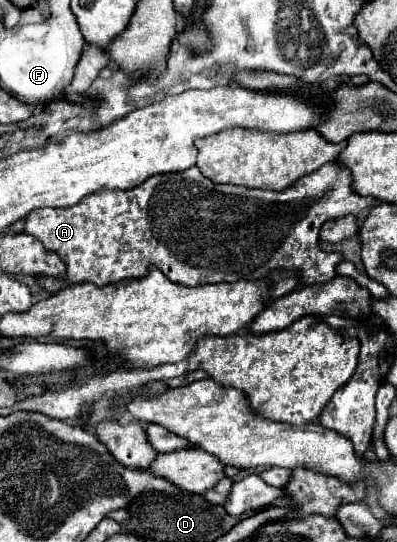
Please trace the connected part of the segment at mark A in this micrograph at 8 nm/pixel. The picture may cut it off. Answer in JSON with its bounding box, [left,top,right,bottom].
[24,163,374,287]

